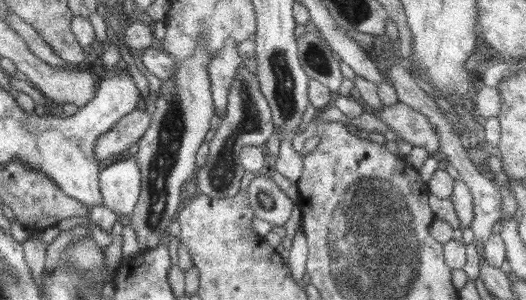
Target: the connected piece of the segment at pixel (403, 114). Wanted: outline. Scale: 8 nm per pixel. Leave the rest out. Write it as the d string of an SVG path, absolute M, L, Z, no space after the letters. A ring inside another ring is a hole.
M400 101L396 105L371 111L410 145L424 147L430 155L440 156L440 142L436 130L419 111Z

